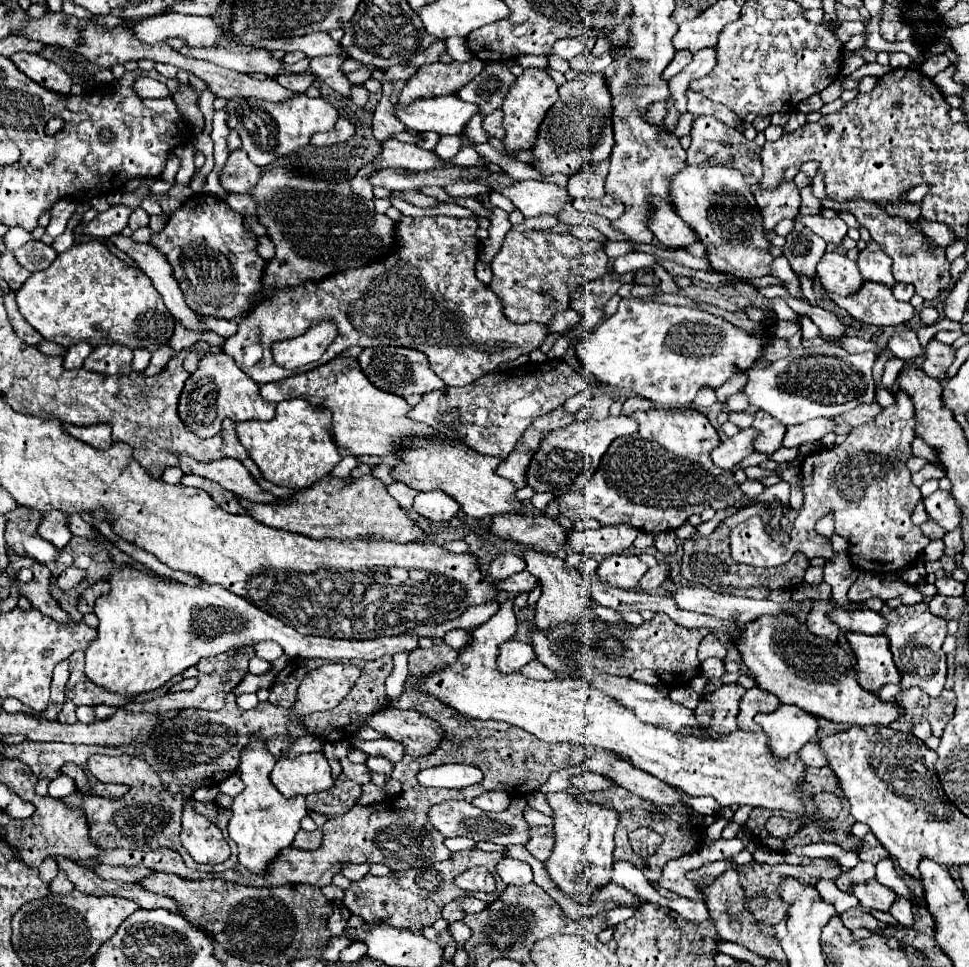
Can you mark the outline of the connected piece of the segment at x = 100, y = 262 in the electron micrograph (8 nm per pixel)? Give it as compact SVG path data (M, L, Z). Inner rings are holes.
M99 241L73 245L69 251L59 253L45 271L33 273L17 291L17 305L21 315L43 335L43 339L63 347L71 347L77 341L91 341L95 345L121 343L129 349L147 347L149 351L155 351L171 339L175 329L173 317L165 311L165 303L161 303L161 293L149 283L149 277L139 267L123 263Z

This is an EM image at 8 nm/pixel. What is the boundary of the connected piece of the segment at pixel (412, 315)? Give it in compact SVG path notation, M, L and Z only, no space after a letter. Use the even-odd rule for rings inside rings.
M401 217L401 219L397 221L397 225L395 225L395 247L391 249L389 255L379 257L379 259L375 259L375 261L371 261L371 263L367 263L367 265L363 265L363 267L357 267L357 269L347 269L347 271L341 271L341 273L335 273L335 275L327 275L327 277L323 277L323 279L319 279L319 281L317 281L317 279L307 279L307 281L301 281L301 283L295 285L295 287L287 287L287 289L283 289L283 291L281 291L281 289L279 289L279 291L273 291L271 297L259 301L259 303L255 305L255 309L253 309L247 317L241 317L241 321L239 321L239 331L237 331L233 337L229 337L229 339L225 341L225 347L223 347L223 349L225 349L225 353L231 355L231 357L235 359L235 363L237 363L255 383L259 383L259 385L271 383L271 381L279 381L279 379L285 379L285 377L291 377L291 375L297 373L297 371L303 373L303 371L309 371L309 369L313 369L313 367L319 367L319 365L331 361L333 357L339 357L341 351L345 351L345 349L351 347L351 345L359 345L359 347L393 345L393 347L413 347L413 349L419 349L419 351L423 351L423 353L429 357L431 369L445 381L445 385L449 385L449 387L453 387L453 385L455 385L455 387L457 387L457 385L469 385L469 383L473 383L475 379L479 379L481 375L485 375L485 373L489 373L489 371L495 371L501 363L509 363L509 361L513 361L513 359L517 359L517 357L521 357L521 355L529 355L531 351L539 349L541 343L547 339L547 335L551 333L551 331L547 329L547 325L539 325L539 323L515 325L515 323L511 323L511 321L505 317L505 313L503 313L501 299L489 289L489 285L483 285L483 283L477 279L477 275L475 275L475 261L477 261L477 257L479 257L479 245L481 245L481 241L475 237L475 231L477 231L477 229L479 229L477 217L467 217L467 219L457 219L457 217ZM319 319L335 319L335 321L337 321L339 335L337 335L335 343L331 343L331 345L327 347L325 355L323 355L317 363L305 365L305 367L301 367L301 369L297 369L297 371L287 371L287 369L279 367L279 365L273 361L271 343L273 343L273 341L287 339L287 337L297 337L297 335L301 335L307 327L311 327L313 323L317 323Z

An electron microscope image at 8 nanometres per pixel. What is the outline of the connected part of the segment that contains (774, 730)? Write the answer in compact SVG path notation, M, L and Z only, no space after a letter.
M779 705L771 713L757 715L755 723L763 729L771 753L779 759L799 753L803 745L815 741L817 733L817 717L793 705Z

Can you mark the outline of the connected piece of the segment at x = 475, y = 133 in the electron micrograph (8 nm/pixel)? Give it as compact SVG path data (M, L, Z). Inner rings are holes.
M475 115L475 117L469 121L469 127L467 127L465 135L467 135L473 143L485 143L485 141L489 141L489 133L483 129L483 115Z

